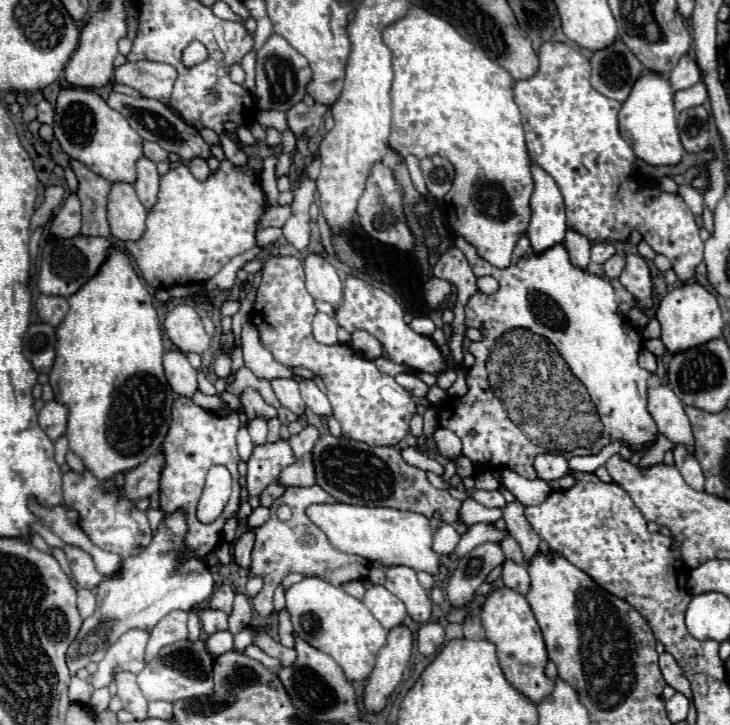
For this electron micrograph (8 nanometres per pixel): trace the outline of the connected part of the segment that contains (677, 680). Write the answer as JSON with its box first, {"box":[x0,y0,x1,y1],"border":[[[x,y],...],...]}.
{"box":[660,652,692,698],"border":[[[668,652],[660,654],[660,670],[662,670],[662,676],[664,676],[666,684],[670,684],[674,690],[678,690],[680,694],[684,694],[686,698],[692,698],[690,684],[686,682],[686,678],[682,676],[676,660]]]}

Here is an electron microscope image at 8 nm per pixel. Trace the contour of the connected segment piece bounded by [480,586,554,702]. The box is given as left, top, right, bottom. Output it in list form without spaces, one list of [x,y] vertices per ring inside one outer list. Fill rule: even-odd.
[[[496,586],[486,596],[482,604],[482,626],[486,628],[486,638],[496,644],[498,660],[506,680],[532,702],[540,702],[548,692],[552,692],[552,680],[544,676],[544,664],[548,662],[548,654],[544,648],[540,626],[532,614],[530,604],[522,594],[510,590],[506,586]]]

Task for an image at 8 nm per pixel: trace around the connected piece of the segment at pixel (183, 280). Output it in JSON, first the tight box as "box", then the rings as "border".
{"box":[126,156,266,288],"border":[[[252,156],[248,164],[236,166],[222,160],[220,168],[200,182],[180,164],[160,178],[158,202],[148,212],[146,232],[138,242],[126,244],[144,280],[154,288],[206,282],[234,256],[256,246],[256,226],[266,212],[266,194],[258,182],[262,158]]]}

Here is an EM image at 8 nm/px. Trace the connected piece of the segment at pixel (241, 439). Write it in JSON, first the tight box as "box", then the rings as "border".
{"box":[238,426,252,460],"border":[[[246,426],[238,430],[238,452],[240,452],[240,458],[242,458],[242,460],[248,460],[250,452],[252,452],[252,440],[250,440],[250,436],[248,436]]]}

